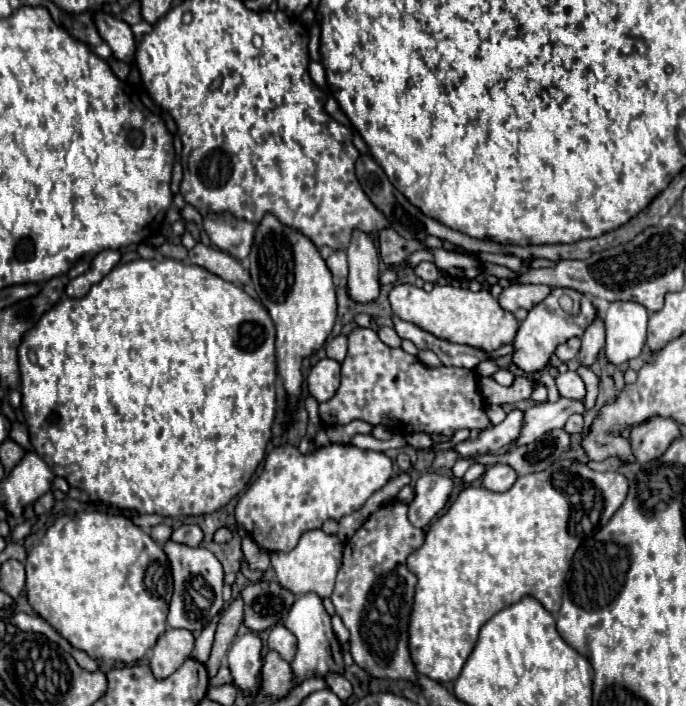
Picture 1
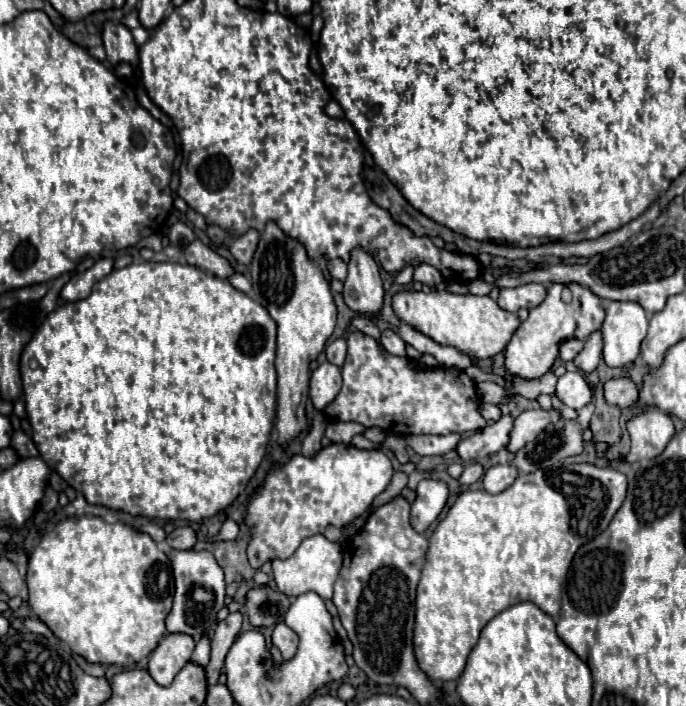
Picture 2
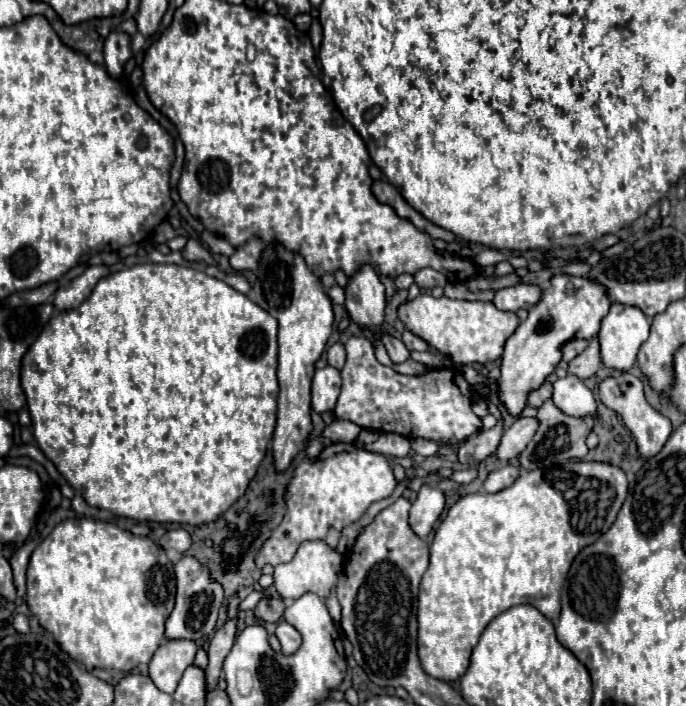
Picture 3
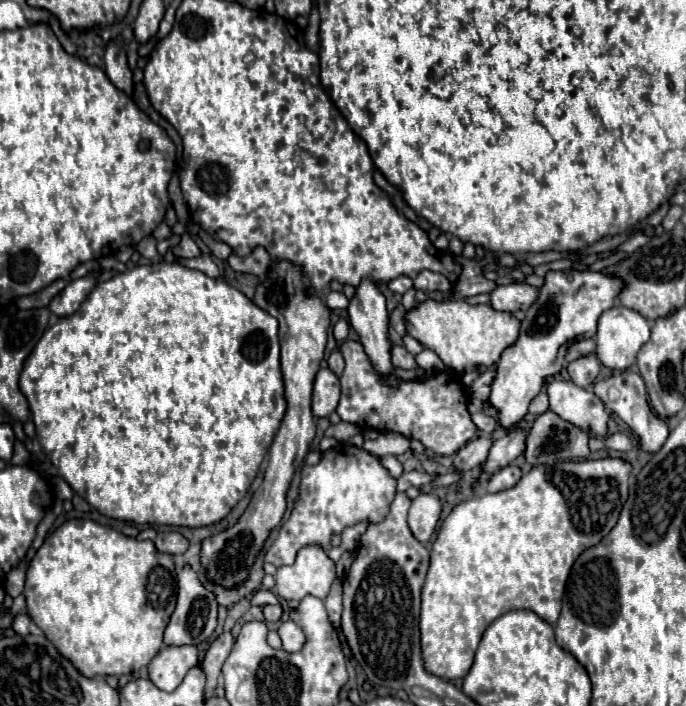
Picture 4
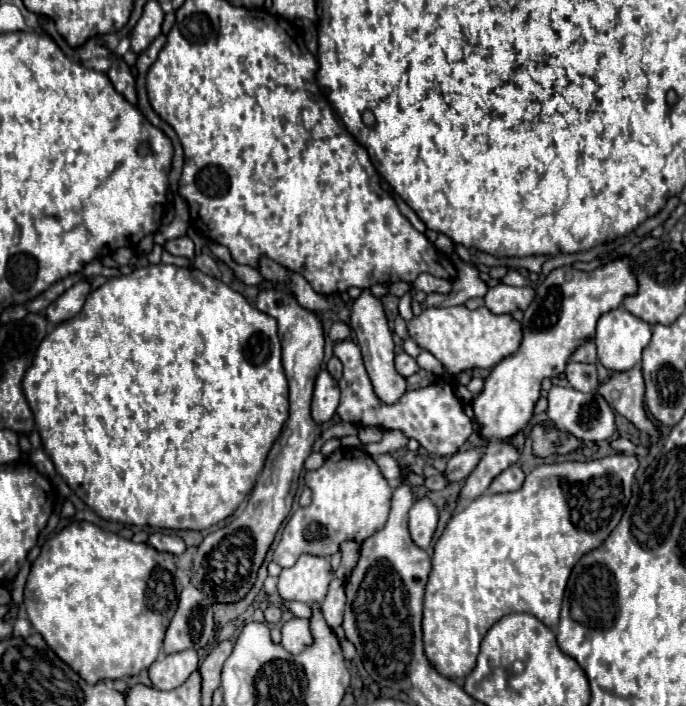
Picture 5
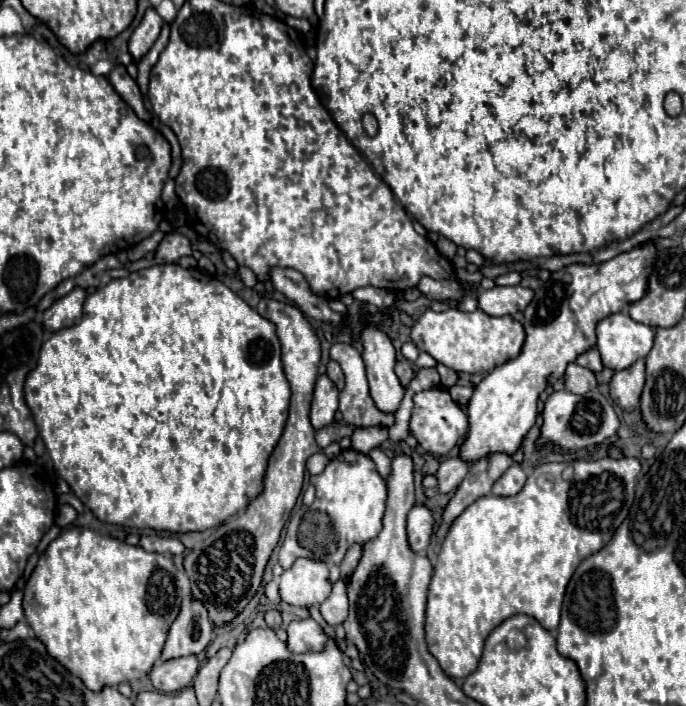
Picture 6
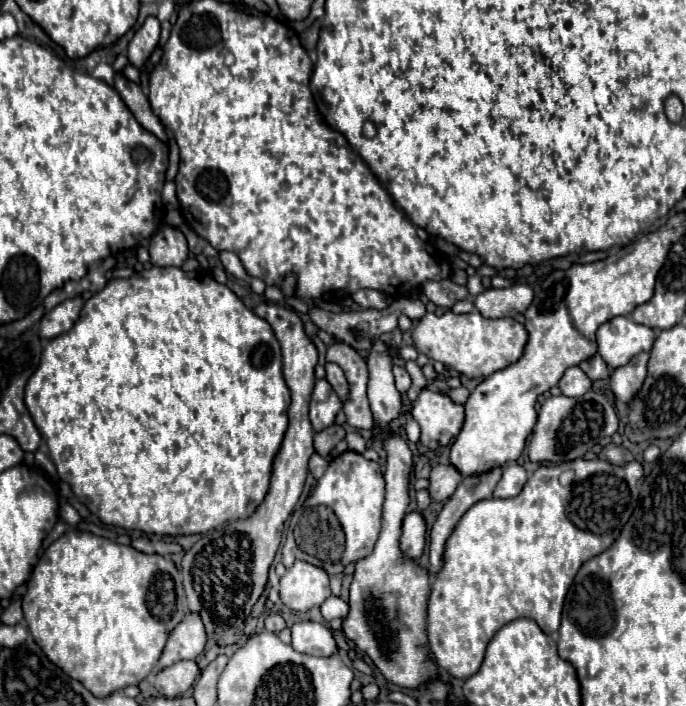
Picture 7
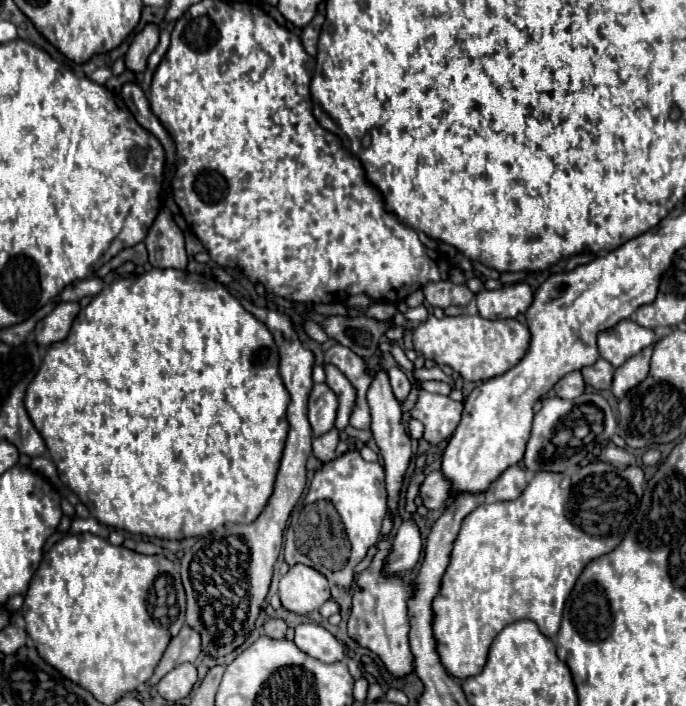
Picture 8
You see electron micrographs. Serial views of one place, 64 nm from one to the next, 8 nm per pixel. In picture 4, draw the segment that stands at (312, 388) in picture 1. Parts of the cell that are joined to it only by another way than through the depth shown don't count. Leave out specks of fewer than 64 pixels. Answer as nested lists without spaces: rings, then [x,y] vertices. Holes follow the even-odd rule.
[[[318,370],[314,380],[314,392],[312,392],[312,412],[318,418],[326,418],[330,412],[336,410],[340,400],[340,380],[330,370]]]

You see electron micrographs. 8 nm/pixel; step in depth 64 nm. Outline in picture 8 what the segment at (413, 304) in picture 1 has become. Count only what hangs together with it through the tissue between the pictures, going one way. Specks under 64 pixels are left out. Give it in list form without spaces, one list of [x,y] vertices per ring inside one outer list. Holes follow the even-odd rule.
[[[460,314],[460,316],[444,316],[444,318],[436,318],[436,316],[428,316],[428,320],[420,322],[414,330],[414,350],[420,352],[424,358],[430,358],[438,364],[448,364],[454,372],[458,372],[464,380],[468,382],[480,382],[480,380],[490,380],[494,376],[500,376],[504,372],[508,372],[512,366],[516,366],[520,362],[520,358],[526,354],[530,344],[530,330],[520,324],[518,320],[484,320],[482,316],[468,316],[468,314]]]

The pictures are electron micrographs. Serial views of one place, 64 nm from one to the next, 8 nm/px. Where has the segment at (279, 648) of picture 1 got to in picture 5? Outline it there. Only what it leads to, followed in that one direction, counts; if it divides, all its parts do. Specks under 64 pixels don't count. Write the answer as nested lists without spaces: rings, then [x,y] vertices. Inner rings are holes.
[[[292,618],[282,626],[282,646],[288,652],[300,654],[310,644],[312,644],[312,634],[308,630],[308,620]]]

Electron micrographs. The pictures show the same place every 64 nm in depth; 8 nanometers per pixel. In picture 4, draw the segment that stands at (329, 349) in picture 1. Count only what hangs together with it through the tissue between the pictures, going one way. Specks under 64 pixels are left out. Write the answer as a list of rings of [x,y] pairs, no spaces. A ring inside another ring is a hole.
[[[338,348],[332,350],[332,354],[330,354],[330,358],[328,358],[328,368],[330,368],[336,376],[342,374],[342,370],[344,370],[344,358],[342,358],[342,352],[340,352]]]

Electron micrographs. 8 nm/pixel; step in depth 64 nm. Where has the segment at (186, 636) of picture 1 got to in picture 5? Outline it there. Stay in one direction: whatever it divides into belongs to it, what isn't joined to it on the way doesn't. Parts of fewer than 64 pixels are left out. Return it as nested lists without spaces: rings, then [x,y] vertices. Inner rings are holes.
[[[188,648],[184,652],[176,652],[172,656],[162,654],[152,666],[150,666],[150,680],[152,686],[158,690],[174,690],[182,686],[188,676],[198,668],[198,654],[196,650]]]

